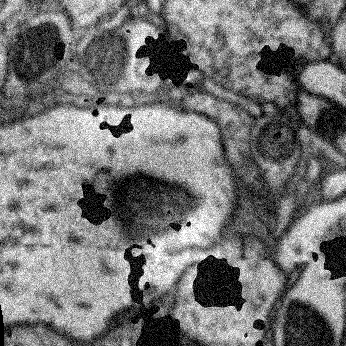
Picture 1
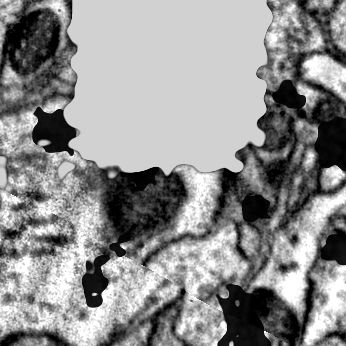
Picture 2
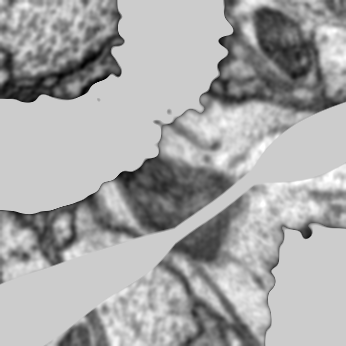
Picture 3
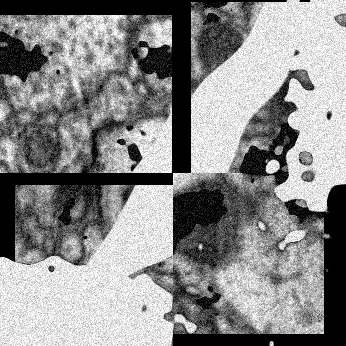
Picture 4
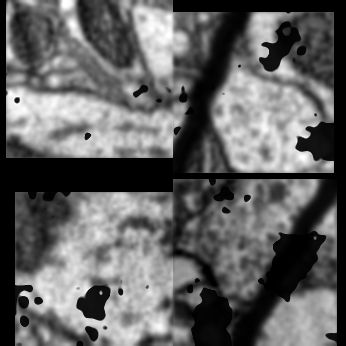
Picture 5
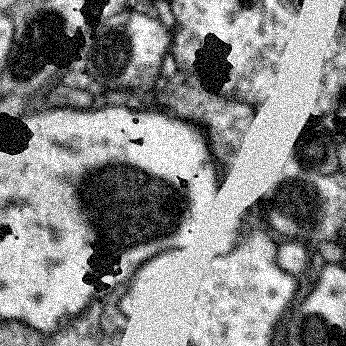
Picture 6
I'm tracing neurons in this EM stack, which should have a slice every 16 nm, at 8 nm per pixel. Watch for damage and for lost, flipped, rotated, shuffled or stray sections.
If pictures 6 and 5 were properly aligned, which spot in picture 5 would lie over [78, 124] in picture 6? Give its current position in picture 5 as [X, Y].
[56, 106]

